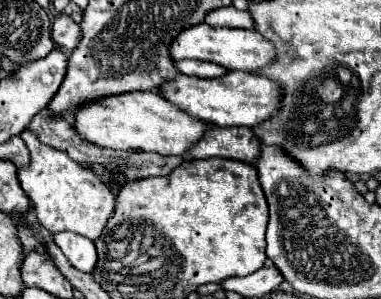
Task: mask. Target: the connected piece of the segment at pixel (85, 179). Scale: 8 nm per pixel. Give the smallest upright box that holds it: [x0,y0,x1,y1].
[18,128,116,240]

